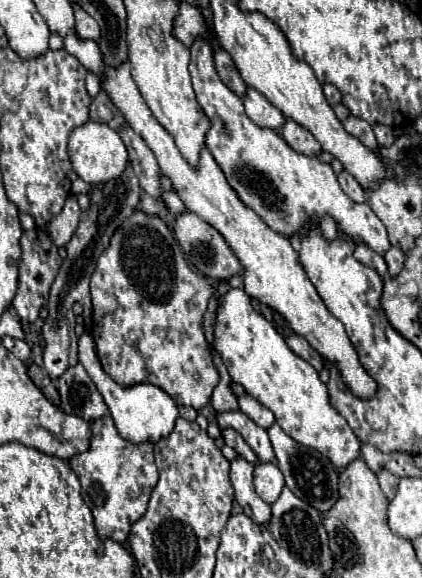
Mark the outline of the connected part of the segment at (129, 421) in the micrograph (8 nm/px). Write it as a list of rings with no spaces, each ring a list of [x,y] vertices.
[[[86,330],[80,338],[78,338],[78,362],[86,368],[86,372],[90,374],[90,378],[94,380],[98,392],[102,394],[114,424],[120,432],[122,438],[126,440],[134,440],[134,442],[152,442],[156,444],[158,440],[162,440],[162,436],[170,434],[170,428],[174,428],[174,420],[178,418],[178,406],[174,404],[174,400],[158,386],[154,384],[132,384],[132,386],[120,386],[116,384],[100,366],[100,360],[96,356],[94,350],[94,340],[90,336],[90,330]]]

